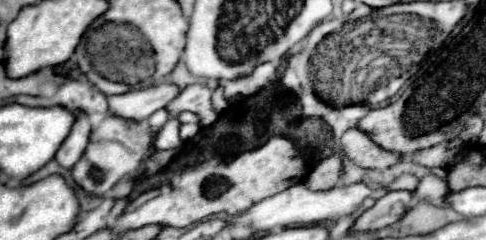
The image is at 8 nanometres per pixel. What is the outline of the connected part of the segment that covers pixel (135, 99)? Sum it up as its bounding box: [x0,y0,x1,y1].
[108,83,180,123]

